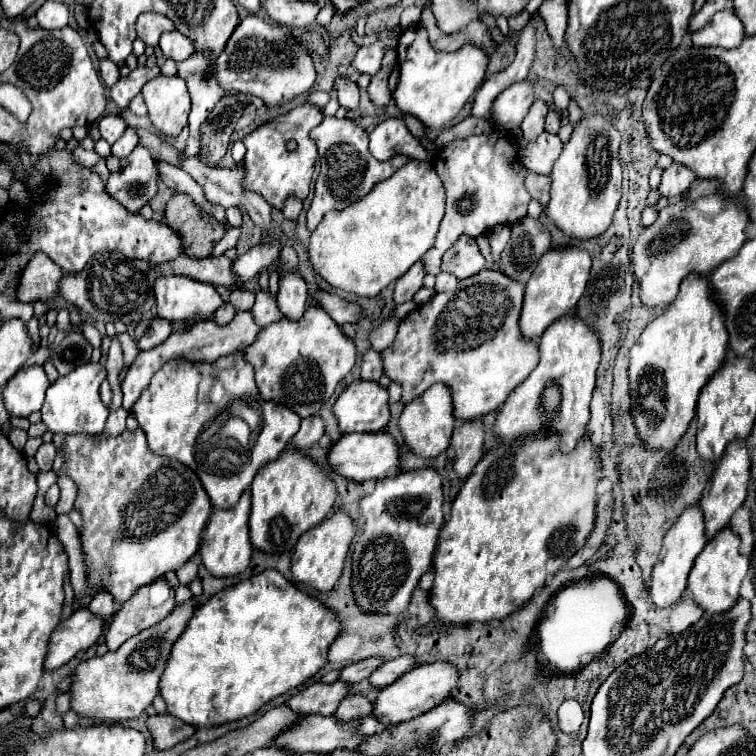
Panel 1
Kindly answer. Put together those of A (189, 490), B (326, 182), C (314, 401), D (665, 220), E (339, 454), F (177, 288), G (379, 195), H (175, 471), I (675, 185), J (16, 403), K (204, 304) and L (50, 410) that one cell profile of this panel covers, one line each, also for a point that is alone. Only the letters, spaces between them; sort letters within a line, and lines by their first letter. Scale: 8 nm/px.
A H
B
C
D
E
F K
G
I
J
L

